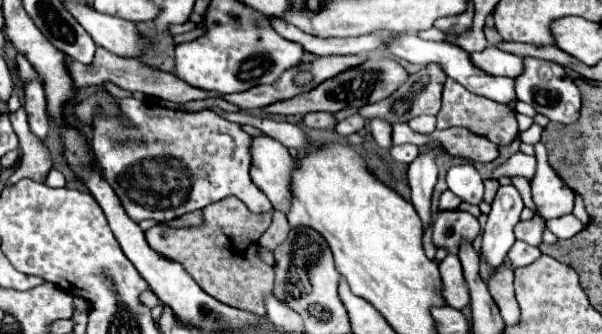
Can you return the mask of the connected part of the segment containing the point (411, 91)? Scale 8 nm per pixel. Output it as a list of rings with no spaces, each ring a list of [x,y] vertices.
[[[429,64],[429,66],[425,66],[423,70],[419,70],[417,74],[411,74],[409,80],[407,80],[397,92],[393,92],[387,100],[381,100],[381,102],[363,106],[363,108],[359,110],[359,114],[361,114],[365,120],[383,118],[383,120],[387,120],[389,124],[409,122],[411,118],[421,116],[421,114],[437,114],[439,108],[441,108],[441,92],[443,92],[445,80],[447,80],[447,76],[445,76],[443,68],[441,68],[439,64]]]

